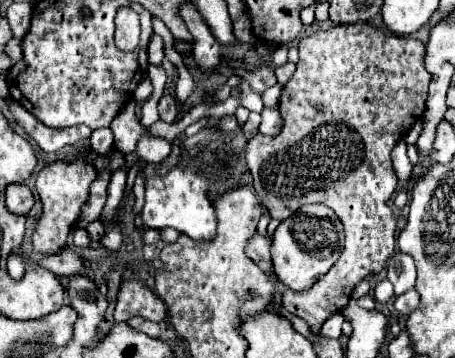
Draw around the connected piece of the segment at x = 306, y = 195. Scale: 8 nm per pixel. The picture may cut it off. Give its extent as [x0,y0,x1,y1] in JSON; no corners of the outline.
[246,24,430,334]

